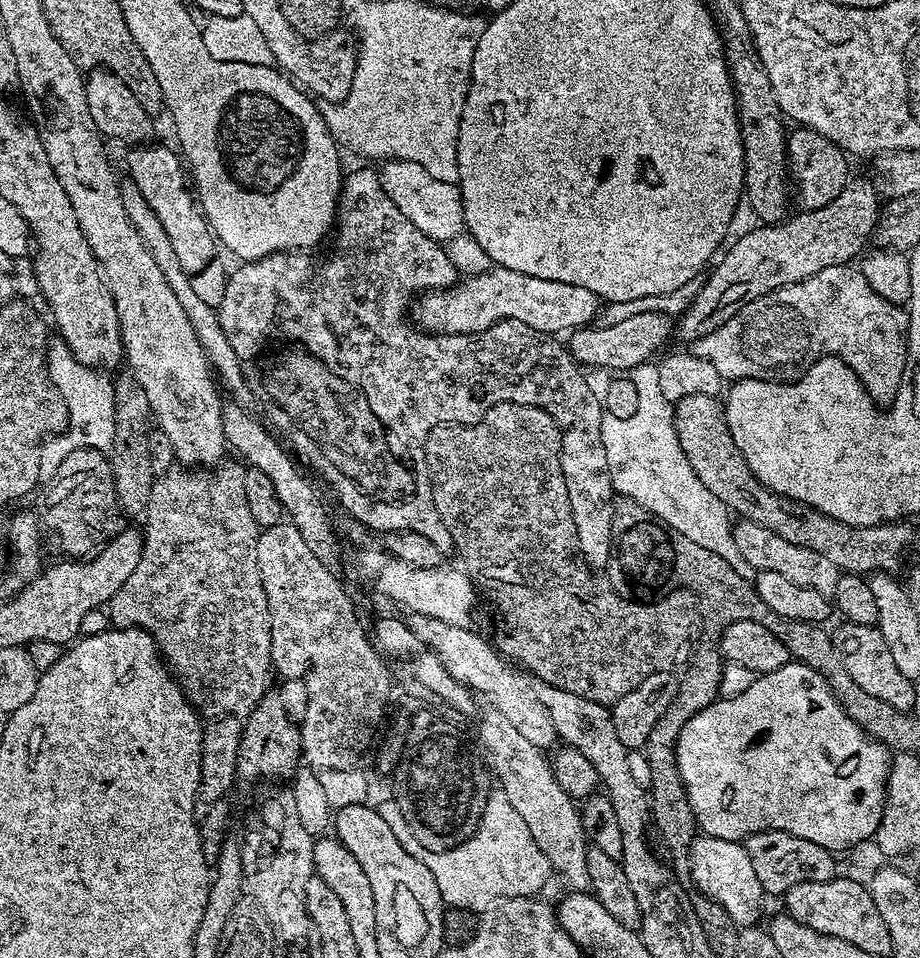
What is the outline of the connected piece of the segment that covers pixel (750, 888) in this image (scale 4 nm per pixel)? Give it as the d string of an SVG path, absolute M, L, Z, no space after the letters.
M702 834L691 841L689 848L688 860L693 887L720 904L737 927L757 925L766 908L768 895L751 865L747 847L739 841Z

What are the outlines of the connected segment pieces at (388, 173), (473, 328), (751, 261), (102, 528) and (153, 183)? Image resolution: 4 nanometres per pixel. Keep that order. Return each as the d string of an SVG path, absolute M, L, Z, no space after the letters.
M385 160L379 169L380 185L386 194L422 230L422 234L437 242L449 242L466 232L464 227L464 203L456 184L438 182L438 178L430 178L430 170L422 170L416 162L405 160Z
M494 266L486 273L461 279L451 288L423 293L415 301L414 320L423 331L441 336L471 336L473 332L484 332L488 328L493 328L499 320L526 322L526 326L539 332L561 334L560 332L567 333L569 330L589 327L599 317L601 309L600 296L594 294L594 290L586 290L586 286L570 286L570 282L534 278L530 274L518 274L518 270L506 270Z
M849 179L842 194L825 208L800 210L797 216L789 215L779 224L755 226L742 233L732 245L729 243L728 253L715 261L716 269L714 264L707 273L708 280L703 281L692 303L683 310L681 320L675 321L675 339L701 340L718 330L722 322L734 318L742 306L753 304L774 290L802 282L818 274L818 270L826 270L826 266L851 265L855 261L852 259L856 255L859 257L865 251L863 248L870 244L876 223L880 221L882 196L873 184L868 180Z
M79 448L64 457L63 467L72 468L64 480L73 487L46 512L47 524L56 532L56 544L68 558L96 555L121 527L122 509L117 503L116 487L109 457L98 448Z
M136 146L129 151L132 153L128 156L127 179L138 186L138 194L146 198L146 206L154 210L166 234L170 234L170 246L174 246L174 254L178 254L184 273L191 276L194 294L198 294L198 298L202 298L202 302L206 302L211 308L219 309L226 294L229 273L224 272L223 266L216 261L218 241L198 207L185 165L175 151L172 153L168 148L148 147L152 146Z

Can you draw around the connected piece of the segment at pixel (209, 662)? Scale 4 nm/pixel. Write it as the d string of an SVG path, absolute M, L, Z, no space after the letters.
M239 463L227 464L215 470L193 470L188 466L175 466L176 468L170 469L165 476L155 477L146 509L148 517L144 520L144 528L142 527L144 537L142 558L138 558L138 567L135 568L134 574L130 574L126 582L122 582L122 590L118 590L118 594L114 594L114 598L106 605L106 612L112 615L111 623L115 627L140 628L156 639L156 647L160 649L165 665L176 677L177 684L184 689L186 699L204 718L217 716L247 718L269 691L268 683L271 682L272 676L274 677L270 606L266 602L266 590L262 590L262 574L258 570L258 542L262 529L254 522L254 517L250 515L250 505L246 502L245 469Z

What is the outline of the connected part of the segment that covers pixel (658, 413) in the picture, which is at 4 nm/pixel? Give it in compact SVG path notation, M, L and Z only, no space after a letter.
M652 362L639 364L637 368L631 369L630 379L638 390L638 410L634 410L630 418L606 418L602 422L602 446L606 446L606 466L610 470L613 493L619 494L625 500L638 502L638 506L645 508L668 528L678 530L678 534L690 538L690 542L698 542L698 546L705 550L714 550L714 554L718 554L718 558L724 559L725 562L730 562L730 566L734 566L734 570L742 574L742 578L755 581L756 569L750 566L750 562L746 562L746 558L742 558L738 542L734 542L734 520L728 507L718 498L714 498L714 494L710 494L710 490L706 490L702 482L698 482L698 474L690 470L690 462L686 462L686 454L682 454L678 430L674 426L674 404L663 397L662 386L658 386L657 365Z

